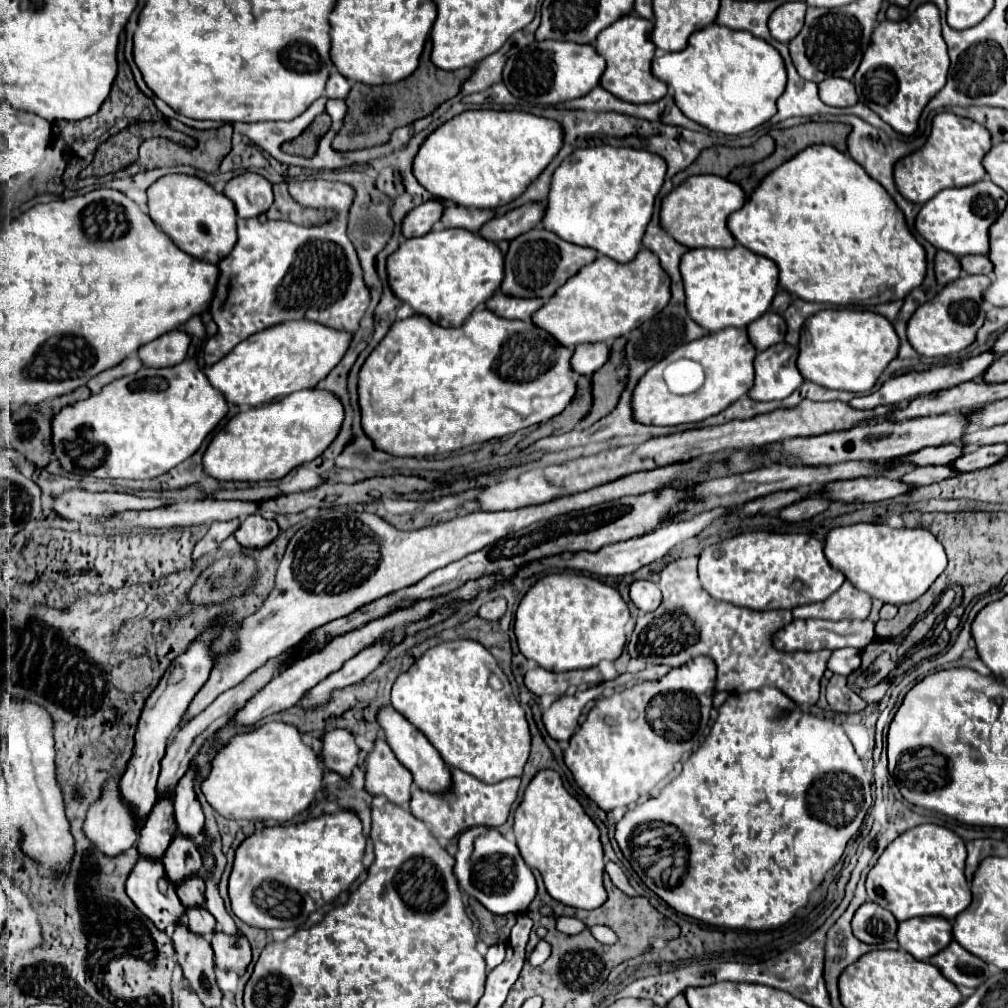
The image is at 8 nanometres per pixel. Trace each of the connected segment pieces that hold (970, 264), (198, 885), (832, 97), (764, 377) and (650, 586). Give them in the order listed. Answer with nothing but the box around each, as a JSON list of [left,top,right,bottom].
[[961,256,993,274],[175,876,205,908],[819,78,857,106],[749,342,803,400],[631,580,661,612]]

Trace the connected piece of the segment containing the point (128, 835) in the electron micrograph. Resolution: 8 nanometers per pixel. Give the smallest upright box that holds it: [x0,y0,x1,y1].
[83,780,137,856]

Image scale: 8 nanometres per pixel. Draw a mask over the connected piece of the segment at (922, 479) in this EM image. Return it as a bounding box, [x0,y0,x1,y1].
[901,466,957,486]

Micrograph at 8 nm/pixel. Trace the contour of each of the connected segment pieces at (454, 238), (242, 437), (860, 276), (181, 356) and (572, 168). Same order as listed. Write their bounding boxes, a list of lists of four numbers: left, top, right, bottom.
[[387,228,503,328],[203,388,345,480],[727,144,927,314],[139,330,191,368],[543,146,667,262]]

